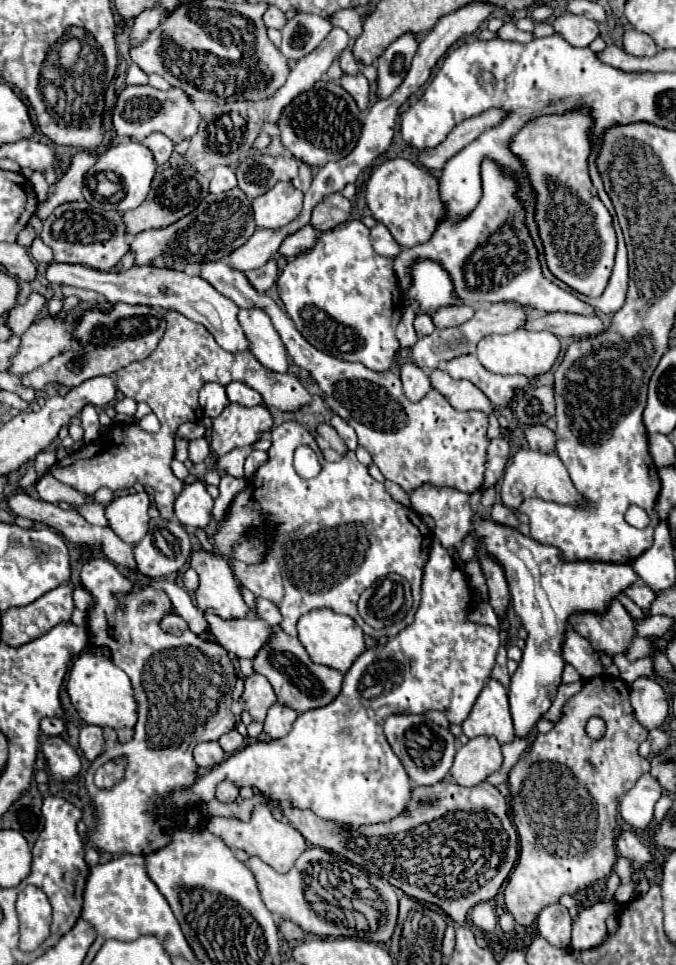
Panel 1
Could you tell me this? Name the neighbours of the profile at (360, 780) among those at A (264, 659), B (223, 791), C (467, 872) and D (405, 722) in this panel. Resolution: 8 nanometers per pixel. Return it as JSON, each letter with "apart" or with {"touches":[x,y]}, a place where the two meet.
{"A":{"touches":[329,702]},"B":{"touches":[229,781]},"C":{"touches":[316,814]},"D":{"touches":[392,747]}}

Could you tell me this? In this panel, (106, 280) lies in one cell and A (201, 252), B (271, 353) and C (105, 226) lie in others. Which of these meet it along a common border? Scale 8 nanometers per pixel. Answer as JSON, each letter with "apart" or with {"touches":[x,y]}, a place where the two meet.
{"A":{"touches":[159,266]},"B":{"touches":[243,330]},"C":{"touches":[85,266]}}

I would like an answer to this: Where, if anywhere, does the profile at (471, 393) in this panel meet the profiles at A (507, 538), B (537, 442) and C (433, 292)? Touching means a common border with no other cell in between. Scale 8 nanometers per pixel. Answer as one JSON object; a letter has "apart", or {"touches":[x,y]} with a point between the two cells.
{"A":"apart","B":"apart","C":"apart"}

